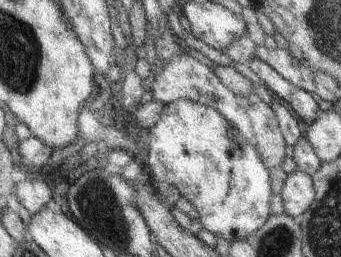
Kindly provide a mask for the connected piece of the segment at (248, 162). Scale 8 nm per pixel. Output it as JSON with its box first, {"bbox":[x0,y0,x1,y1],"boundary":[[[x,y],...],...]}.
{"bbox":[140,98,272,241],"boundary":[[[180,98],[173,102],[168,102],[161,114],[161,119],[146,131],[148,134],[147,139],[144,142],[146,147],[146,153],[140,159],[142,164],[146,168],[146,173],[150,175],[152,181],[166,181],[170,185],[174,185],[181,194],[182,198],[186,198],[192,205],[198,210],[200,223],[205,230],[215,233],[218,238],[225,239],[226,241],[236,241],[248,237],[253,231],[256,231],[270,215],[270,200],[272,195],[272,189],[270,188],[270,176],[268,175],[268,168],[264,163],[264,160],[260,157],[259,151],[250,143],[244,136],[230,124],[225,123],[223,115],[220,115],[219,111],[216,111],[213,107],[190,101],[186,98]]]}

